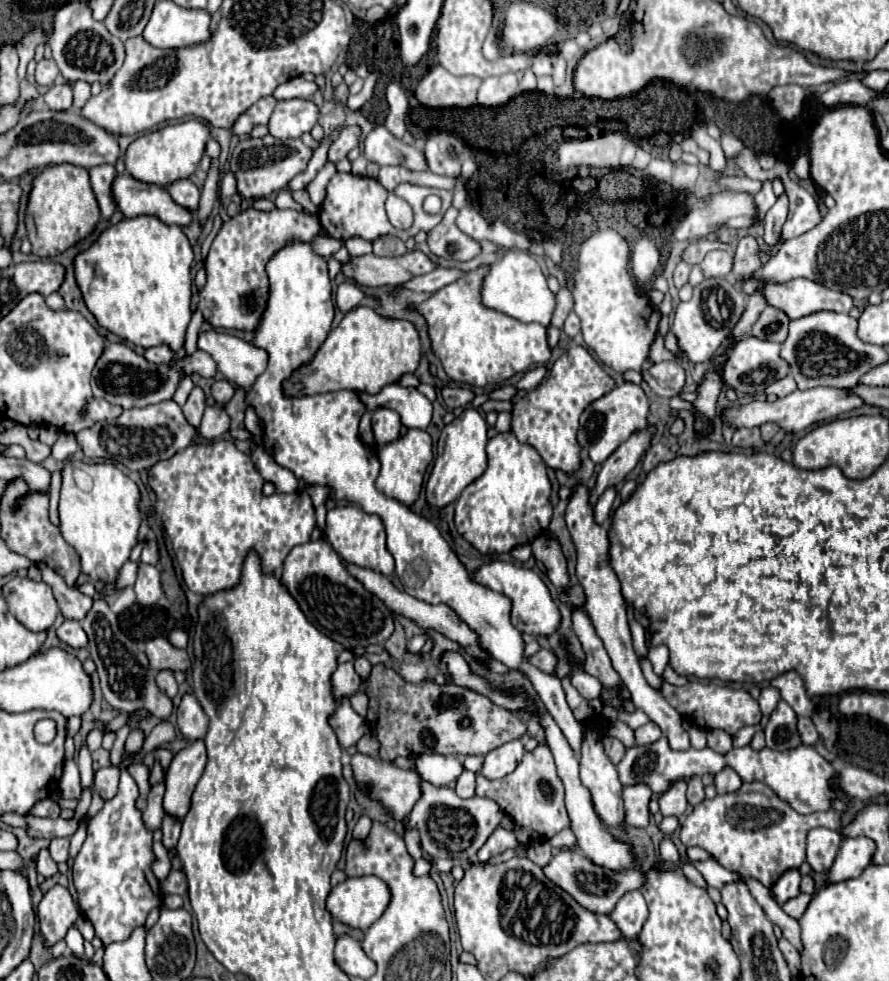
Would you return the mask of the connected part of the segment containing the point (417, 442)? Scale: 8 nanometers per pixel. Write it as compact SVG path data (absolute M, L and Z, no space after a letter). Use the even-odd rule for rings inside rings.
M407 430L407 434L401 436L399 440L379 448L379 462L381 462L381 474L377 478L379 492L383 492L387 498L393 498L405 506L411 506L421 494L423 478L431 460L433 460L431 436L423 430Z

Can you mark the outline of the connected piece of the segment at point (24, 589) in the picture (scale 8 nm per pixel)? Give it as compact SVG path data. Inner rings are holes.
M15 576L3 586L9 612L31 632L45 632L53 626L59 608L51 588L43 582Z

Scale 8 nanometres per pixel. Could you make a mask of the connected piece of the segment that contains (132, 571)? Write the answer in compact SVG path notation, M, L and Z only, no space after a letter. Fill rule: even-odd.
M127 562L123 568L121 568L121 574L119 574L119 580L115 582L115 584L109 584L109 586L105 586L105 594L111 594L111 592L115 592L115 590L119 590L119 588L125 588L125 586L133 586L135 584L135 578L137 578L137 566L139 566L139 562Z

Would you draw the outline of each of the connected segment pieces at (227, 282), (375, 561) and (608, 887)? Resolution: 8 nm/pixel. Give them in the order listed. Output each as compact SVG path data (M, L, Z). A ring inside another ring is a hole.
M255 208L243 210L235 218L223 224L219 234L215 236L209 256L207 256L207 284L199 292L199 308L205 316L205 320L213 328L225 328L225 330L257 330L263 310L267 308L269 300L269 282L267 282L267 272L265 264L267 260L283 246L287 240L299 240L299 242L309 242L314 236L319 234L319 221L312 216L295 210L269 210L261 212Z
M339 506L327 512L327 528L325 528L325 540L335 548L335 552L351 564L357 564L361 568L371 568L383 576L393 574L393 556L385 546L385 528L379 516L363 512L359 506Z
M561 850L559 854L555 854L551 858L551 862L547 866L543 866L543 872L551 882L555 882L567 894L571 894L581 906L585 906L587 910L597 912L597 914L611 914L613 906L619 902L619 898L623 894L627 894L629 890L641 890L641 886L647 882L647 872L645 870L639 870L639 872L611 872L611 870L599 868L597 864L593 864L581 852L575 852L575 850Z

